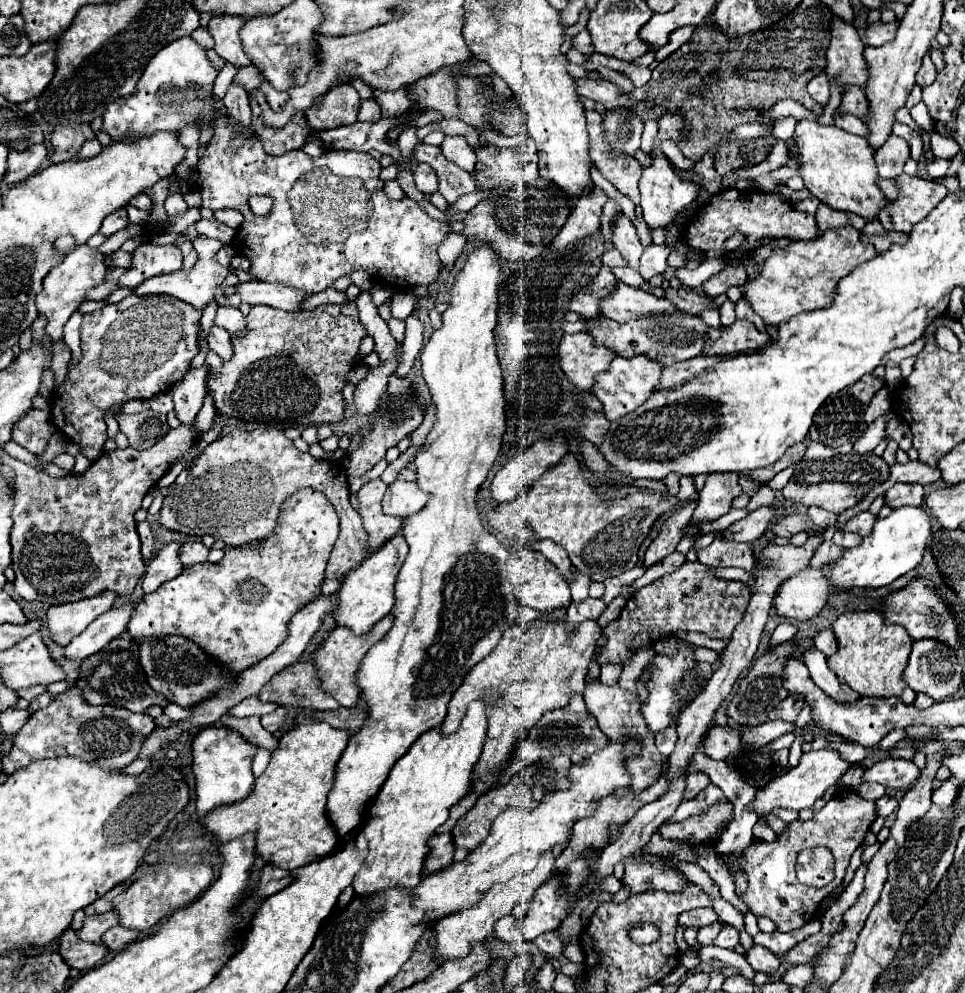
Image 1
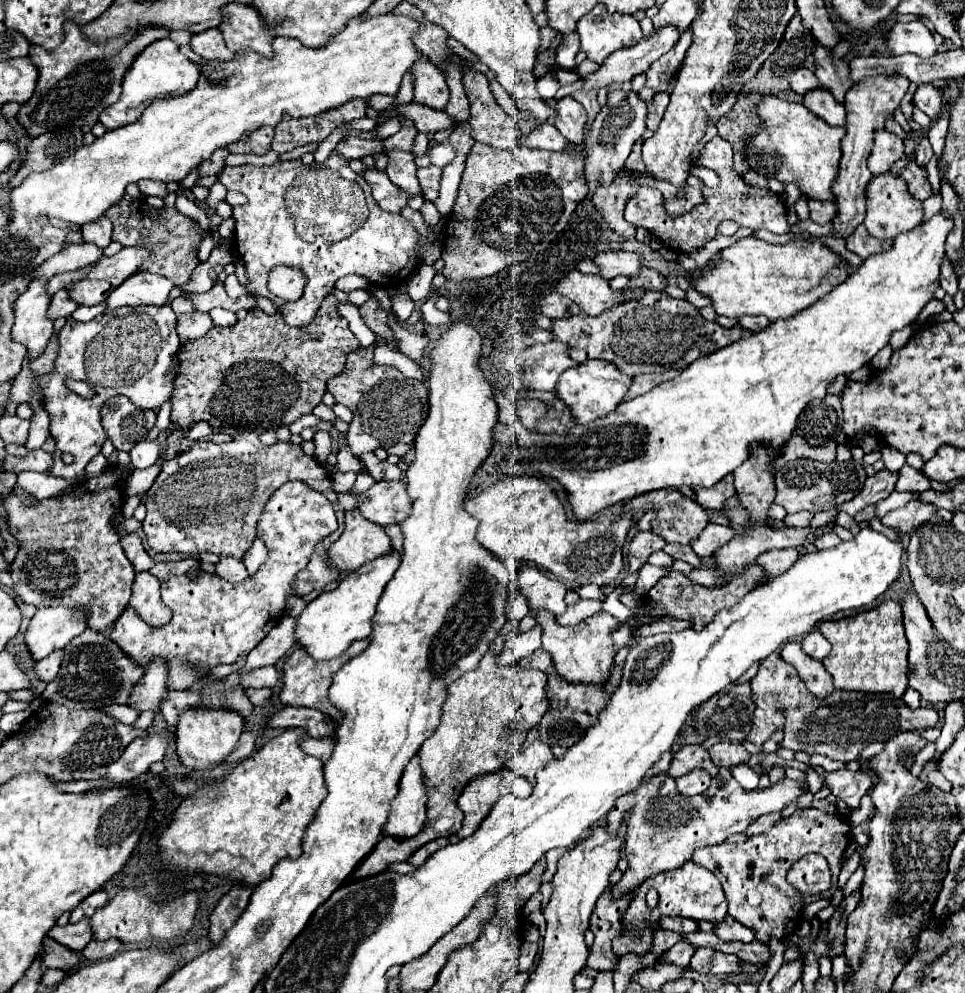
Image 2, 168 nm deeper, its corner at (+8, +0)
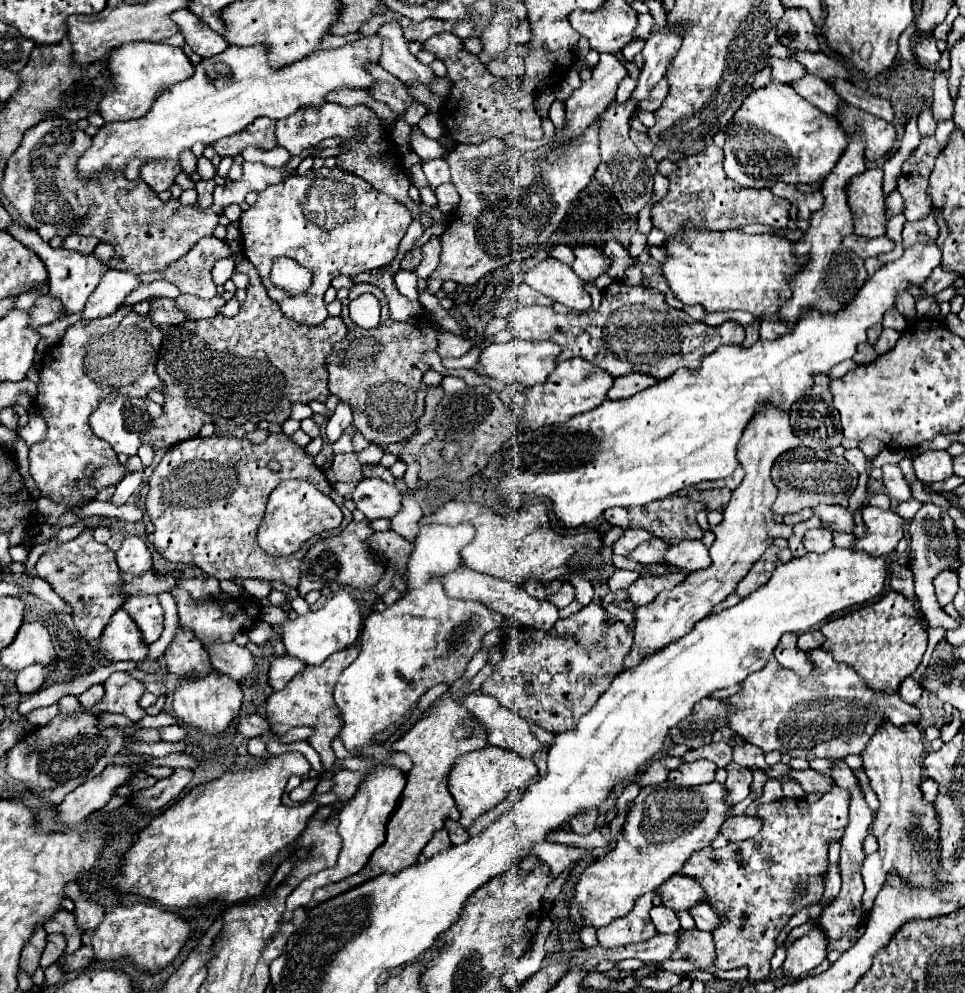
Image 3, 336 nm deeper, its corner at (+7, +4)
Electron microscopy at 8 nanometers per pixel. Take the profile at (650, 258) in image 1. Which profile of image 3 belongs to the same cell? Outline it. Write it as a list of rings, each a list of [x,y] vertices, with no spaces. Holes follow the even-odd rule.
[[[574,247],[574,255],[576,259],[572,269],[588,285],[594,285],[594,281],[608,271],[610,259],[600,247]]]

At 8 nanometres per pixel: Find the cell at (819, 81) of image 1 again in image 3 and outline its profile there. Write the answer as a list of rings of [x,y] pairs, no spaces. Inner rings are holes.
[[[770,57],[768,59],[772,65],[772,79],[782,81],[782,83],[792,83],[796,79],[802,79],[806,75],[804,65],[800,65],[796,59],[778,59],[778,57]]]

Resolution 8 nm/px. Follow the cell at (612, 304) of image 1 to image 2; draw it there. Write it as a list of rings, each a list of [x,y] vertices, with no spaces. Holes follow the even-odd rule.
[[[569,271],[561,281],[557,281],[553,291],[575,301],[587,315],[599,315],[621,301],[639,299],[643,295],[643,289],[613,291],[605,279],[583,275],[579,271]]]

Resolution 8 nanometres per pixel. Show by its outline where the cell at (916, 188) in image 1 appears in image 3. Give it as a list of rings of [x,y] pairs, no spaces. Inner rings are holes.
[[[866,169],[848,185],[848,205],[854,213],[854,233],[864,237],[886,235],[888,211],[882,191],[882,169]]]

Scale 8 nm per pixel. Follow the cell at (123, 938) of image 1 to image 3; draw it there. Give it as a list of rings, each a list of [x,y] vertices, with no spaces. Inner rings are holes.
[[[82,945],[72,955],[66,955],[60,959],[64,971],[82,971],[94,963],[94,951],[90,945]]]

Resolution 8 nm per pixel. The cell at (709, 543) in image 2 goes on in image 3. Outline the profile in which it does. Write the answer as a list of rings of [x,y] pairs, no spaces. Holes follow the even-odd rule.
[[[692,539],[692,541],[680,541],[674,543],[666,557],[664,557],[666,565],[672,565],[680,571],[692,573],[698,569],[704,569],[710,565],[710,555],[708,555],[708,547],[700,541],[700,539]]]

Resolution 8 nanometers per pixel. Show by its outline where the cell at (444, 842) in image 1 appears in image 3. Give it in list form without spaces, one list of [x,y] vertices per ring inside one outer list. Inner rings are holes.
[[[442,829],[442,831],[434,833],[434,837],[432,837],[432,839],[428,841],[428,845],[422,849],[422,855],[424,855],[424,857],[432,857],[434,853],[438,853],[440,849],[446,849],[448,845],[452,845],[452,843],[450,843],[450,837],[448,837],[448,831]]]

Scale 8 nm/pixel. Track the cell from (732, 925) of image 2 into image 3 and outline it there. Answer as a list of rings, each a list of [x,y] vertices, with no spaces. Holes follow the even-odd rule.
[[[696,905],[694,909],[690,909],[690,915],[694,917],[696,927],[704,931],[714,931],[722,923],[720,915],[710,905]]]

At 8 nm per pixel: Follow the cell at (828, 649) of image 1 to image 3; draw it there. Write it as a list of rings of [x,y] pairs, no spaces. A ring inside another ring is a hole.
[[[810,629],[810,631],[806,631],[806,633],[800,635],[798,645],[800,645],[800,649],[804,649],[804,651],[812,651],[812,649],[822,647],[824,639],[826,639],[826,637],[822,635],[820,629]]]

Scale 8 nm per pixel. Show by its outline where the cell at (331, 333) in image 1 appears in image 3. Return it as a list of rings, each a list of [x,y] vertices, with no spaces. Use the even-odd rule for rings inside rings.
[[[242,259],[235,271],[250,277],[250,285],[246,289],[248,291],[246,303],[240,307],[240,313],[236,317],[228,319],[216,315],[212,319],[186,321],[184,325],[168,327],[164,333],[164,349],[160,349],[160,357],[156,363],[156,373],[166,383],[164,405],[162,405],[164,415],[158,421],[154,421],[152,429],[144,433],[144,441],[142,441],[142,443],[154,441],[156,443],[154,449],[192,439],[206,423],[242,427],[244,423],[270,421],[282,425],[290,417],[292,403],[310,403],[310,401],[324,403],[330,395],[326,387],[328,383],[326,357],[328,353],[332,353],[334,343],[342,341],[348,335],[342,317],[328,317],[322,325],[316,327],[288,321],[288,317],[280,313],[276,301],[272,301],[266,295],[258,271],[250,265],[248,259]]]

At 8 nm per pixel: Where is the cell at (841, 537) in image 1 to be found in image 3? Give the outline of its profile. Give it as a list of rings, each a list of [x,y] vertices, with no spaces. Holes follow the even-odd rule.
[[[820,527],[820,529],[808,529],[806,535],[804,535],[804,539],[802,539],[802,543],[804,543],[804,547],[808,551],[824,553],[824,551],[828,551],[832,547],[832,533],[828,529],[824,529],[824,527]]]

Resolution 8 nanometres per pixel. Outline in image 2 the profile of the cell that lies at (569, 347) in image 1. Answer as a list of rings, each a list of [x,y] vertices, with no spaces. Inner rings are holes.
[[[561,341],[537,343],[533,347],[521,347],[505,353],[503,369],[513,373],[515,369],[523,371],[523,387],[537,391],[553,391],[559,375],[573,367],[575,361],[567,355],[567,345]]]

